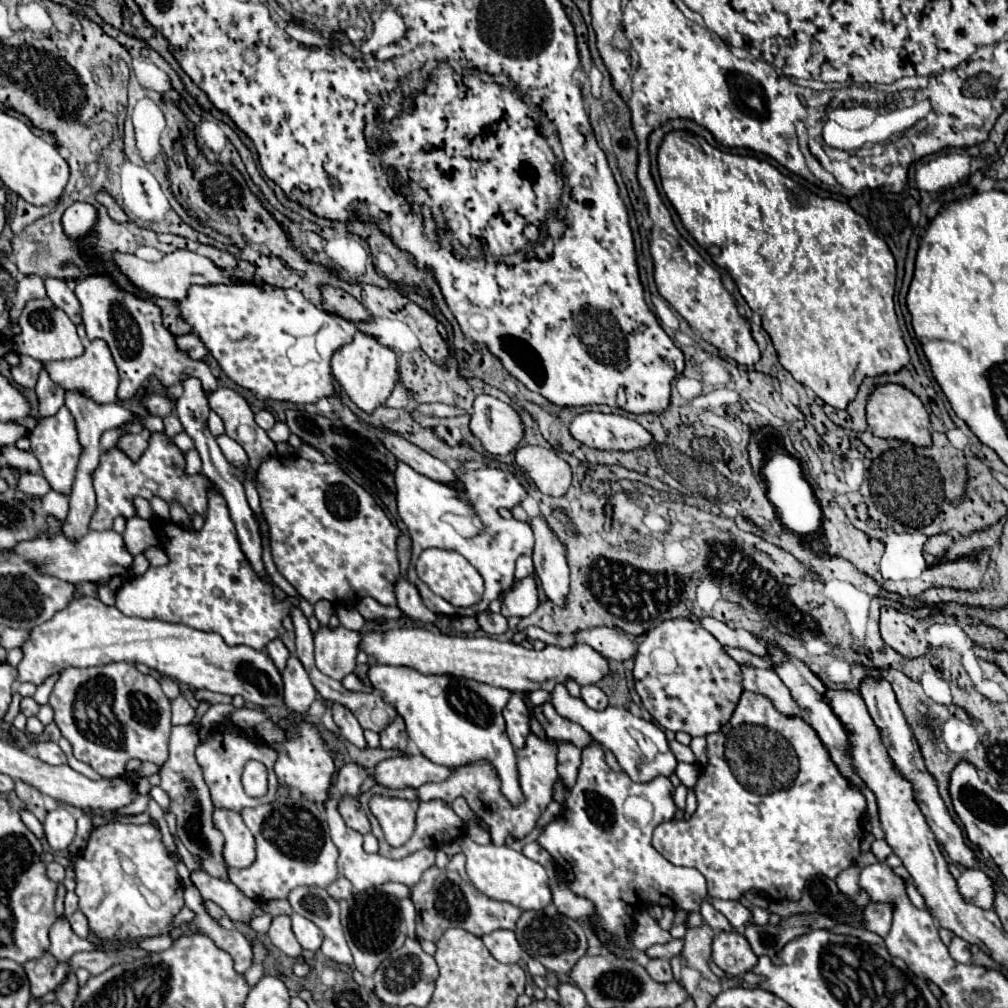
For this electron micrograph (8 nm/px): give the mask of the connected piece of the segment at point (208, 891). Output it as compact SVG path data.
M193 870L191 882L197 886L205 900L219 904L233 922L247 924L251 920L257 902L247 900L247 896L243 896L243 892L239 892L239 888L235 888L235 884L231 884L229 880L219 880L215 876L207 876L207 872L203 870Z

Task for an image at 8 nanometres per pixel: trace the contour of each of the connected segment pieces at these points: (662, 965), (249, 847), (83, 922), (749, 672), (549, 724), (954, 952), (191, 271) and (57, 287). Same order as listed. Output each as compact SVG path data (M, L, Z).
M653 958L653 960L649 960L647 972L649 972L651 978L657 980L657 982L671 982L671 978L673 978L671 964L669 964L669 960L665 960L665 958Z
M215 808L215 828L225 838L223 860L227 866L245 868L255 860L255 838L243 824L237 812L229 808Z
M77 910L73 916L69 916L69 922L71 922L71 928L77 936L81 938L87 938L89 936L89 924L87 924L87 916L83 916L81 910Z
M741 664L743 672L743 688L767 696L775 708L785 716L803 716L799 706L793 702L787 686L779 680L779 676L773 670L761 670L747 664Z
M551 702L533 706L533 716L541 722L549 740L555 740L555 742L567 740L579 748L585 748L587 744L591 744L589 732L583 732L583 728L579 728L579 724L571 724L571 720L563 720L563 716L559 716L555 708L551 708Z
M953 938L951 946L949 946L949 952L951 952L951 958L957 960L957 962L963 962L963 964L969 964L971 962L971 944L967 944L963 938Z
M175 250L171 254L165 254L163 260L159 262L147 262L147 260L137 258L135 254L115 254L115 262L135 286L139 286L151 296L161 296L169 300L183 300L191 284L203 284L203 286L207 284L243 284L243 282L233 282L231 276L227 276L223 268L219 268L213 260L207 260L205 256L199 256L189 250Z
M43 278L43 284L47 288L47 296L51 302L61 308L75 324L81 324L81 306L75 294L69 290L65 280L55 280L55 278Z

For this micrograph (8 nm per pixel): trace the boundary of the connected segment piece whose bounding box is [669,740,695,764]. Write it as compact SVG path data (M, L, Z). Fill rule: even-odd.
M673 740L669 746L671 746L671 750L673 750L673 754L675 754L675 758L679 762L691 762L691 764L695 762L695 756L693 756L693 752L691 752L689 746L683 746L677 740Z

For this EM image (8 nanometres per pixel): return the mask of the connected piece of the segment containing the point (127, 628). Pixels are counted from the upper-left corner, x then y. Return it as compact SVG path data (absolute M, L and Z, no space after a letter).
M73 598L69 606L61 612L57 612L51 620L47 620L41 626L35 626L31 630L29 640L23 644L23 660L17 666L19 670L19 680L21 682L31 682L31 684L41 684L47 676L65 670L69 666L103 666L109 662L143 662L149 668L175 678L177 682L183 682L191 688L203 688L219 694L229 694L229 696L243 696L245 702L251 702L261 708L269 706L283 706L283 678L269 658L267 652L259 652L251 646L227 646L225 640L215 634L215 632L203 632L189 628L185 624L171 624L171 622L161 622L161 620L143 620L143 618L131 618L119 612L115 606L105 606L99 598Z

